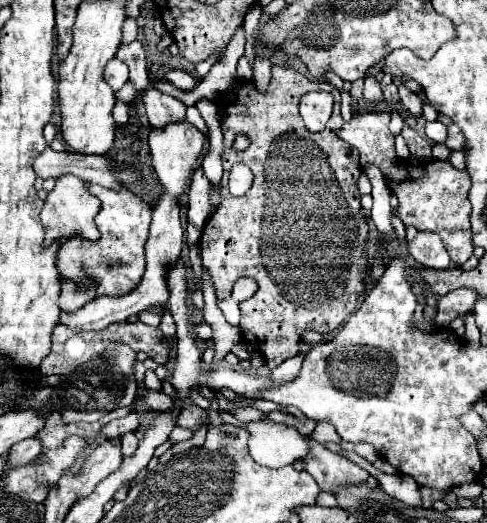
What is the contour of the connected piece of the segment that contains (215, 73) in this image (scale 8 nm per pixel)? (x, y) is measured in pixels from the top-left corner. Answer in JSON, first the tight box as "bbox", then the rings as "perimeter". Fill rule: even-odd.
{"bbox":[156,29,244,105],"perimeter":[[[244,29],[236,31],[236,35],[232,37],[232,41],[226,47],[226,57],[222,61],[214,63],[212,69],[210,69],[210,73],[192,91],[180,91],[174,85],[164,83],[164,81],[158,83],[156,87],[162,93],[168,93],[168,95],[172,95],[176,99],[182,99],[182,103],[186,103],[186,105],[194,105],[200,99],[216,101],[238,79],[238,75],[236,75],[236,63],[238,63],[240,55],[244,55]]]}

